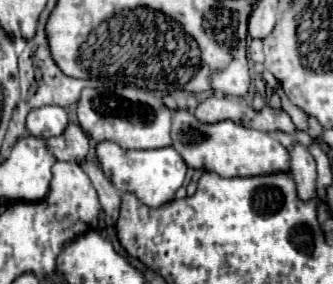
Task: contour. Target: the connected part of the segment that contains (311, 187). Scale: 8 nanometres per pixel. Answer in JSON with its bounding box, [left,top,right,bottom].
[290,143,316,201]

